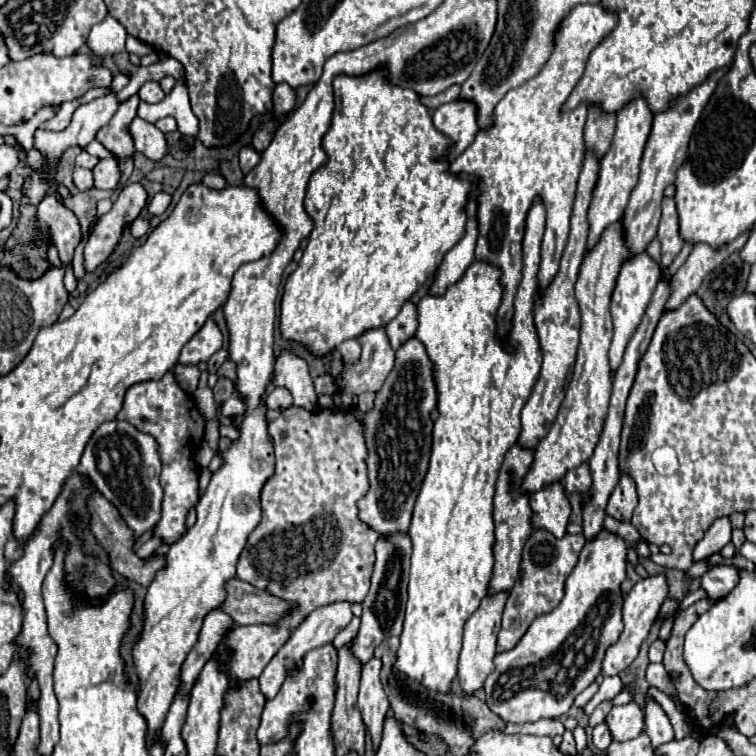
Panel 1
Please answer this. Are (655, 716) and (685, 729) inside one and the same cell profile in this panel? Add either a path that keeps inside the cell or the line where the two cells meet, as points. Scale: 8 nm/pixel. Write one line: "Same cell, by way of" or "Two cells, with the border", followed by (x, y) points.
Two cells, with the border (649, 696), (655, 699), (667, 714), (674, 731), (674, 738)

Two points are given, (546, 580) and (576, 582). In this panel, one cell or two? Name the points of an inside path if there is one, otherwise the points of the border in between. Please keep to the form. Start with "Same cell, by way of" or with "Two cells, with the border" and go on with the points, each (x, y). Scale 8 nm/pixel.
Two cells, with the border (560, 601), (561, 599), (563, 599), (564, 584), (567, 582), (567, 577), (571, 574), (571, 571), (573, 571), (577, 563)

